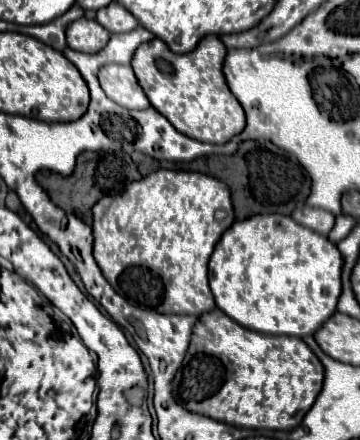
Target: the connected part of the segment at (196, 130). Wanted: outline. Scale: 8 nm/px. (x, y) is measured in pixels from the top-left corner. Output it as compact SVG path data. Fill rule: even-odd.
M204 37L198 43L198 49L186 55L172 53L162 39L152 39L136 49L132 69L152 107L160 111L180 133L204 143L228 143L234 135L244 131L246 117L222 73L226 53L228 51L218 37ZM158 59L168 61L172 65L172 73L164 73L158 67Z

